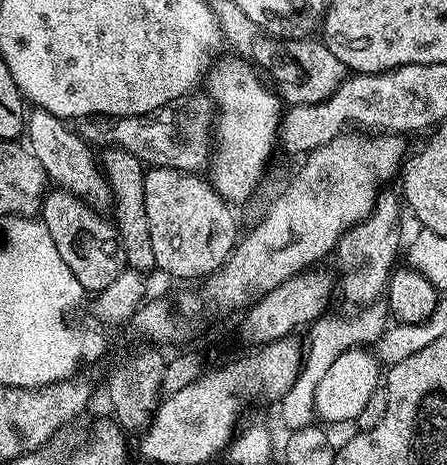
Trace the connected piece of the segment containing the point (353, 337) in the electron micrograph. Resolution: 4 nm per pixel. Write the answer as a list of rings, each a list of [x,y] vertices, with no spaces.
[[[381,300],[373,301],[370,305],[363,305],[357,311],[350,312],[354,313],[323,315],[309,326],[310,342],[305,342],[299,373],[292,387],[280,399],[282,421],[287,425],[287,430],[303,429],[315,424],[316,387],[320,379],[324,379],[324,374],[332,368],[332,363],[336,363],[336,359],[340,359],[344,351],[373,346],[379,335],[388,327],[388,309]]]

